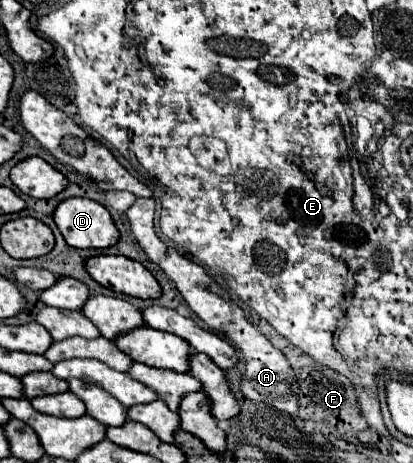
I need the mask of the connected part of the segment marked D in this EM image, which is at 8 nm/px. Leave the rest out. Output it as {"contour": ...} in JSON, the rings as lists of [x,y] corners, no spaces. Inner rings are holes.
{"contour":[[[74,197],[62,201],[56,207],[54,221],[66,243],[76,249],[106,249],[120,239],[108,209],[92,199]]]}

